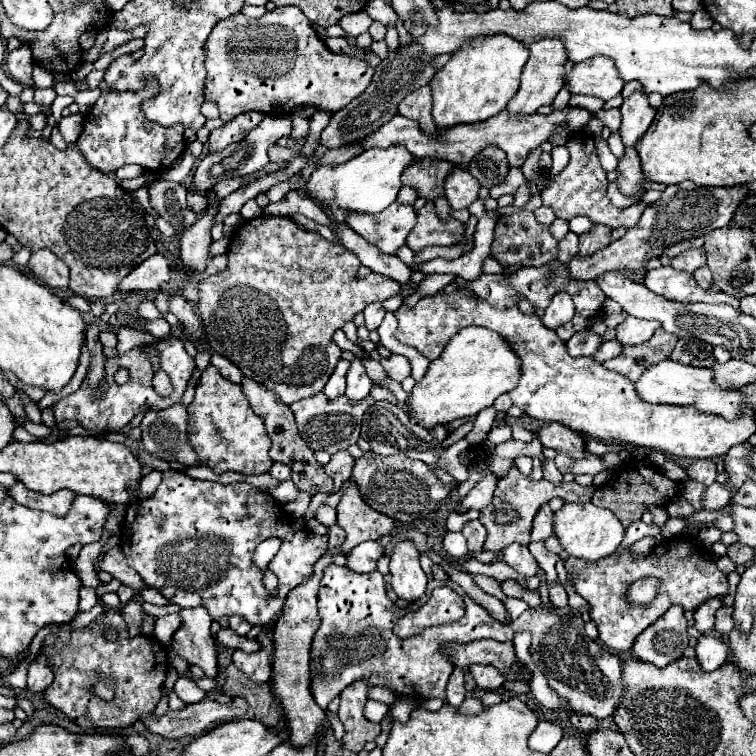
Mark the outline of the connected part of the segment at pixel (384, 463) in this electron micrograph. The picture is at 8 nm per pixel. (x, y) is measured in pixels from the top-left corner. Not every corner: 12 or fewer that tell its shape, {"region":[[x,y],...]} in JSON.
{"region":[[366,452],[352,478],[370,508],[404,524],[448,498],[424,462]]}

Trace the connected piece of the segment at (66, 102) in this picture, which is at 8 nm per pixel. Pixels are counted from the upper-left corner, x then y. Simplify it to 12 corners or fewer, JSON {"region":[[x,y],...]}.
{"region":[[58,96],[52,104],[52,116],[61,120],[62,110],[68,108],[74,98]]}

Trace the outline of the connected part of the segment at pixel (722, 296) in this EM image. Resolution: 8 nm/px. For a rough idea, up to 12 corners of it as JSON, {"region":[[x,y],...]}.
{"region":[[670,266],[650,270],[644,286],[676,302],[738,300],[720,290],[706,292],[692,274]]}

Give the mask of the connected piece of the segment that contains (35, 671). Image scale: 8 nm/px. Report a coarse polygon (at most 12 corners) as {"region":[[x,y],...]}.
{"region":[[48,658],[28,666],[28,690],[44,692],[54,680]]}

